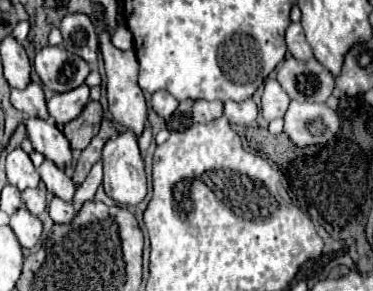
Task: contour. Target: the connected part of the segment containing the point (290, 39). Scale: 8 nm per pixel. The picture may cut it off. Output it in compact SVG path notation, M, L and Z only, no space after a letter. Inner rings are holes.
M290 23L288 25L288 29L286 29L286 45L288 45L288 51L296 59L310 59L312 57L312 47L308 45L300 23Z

